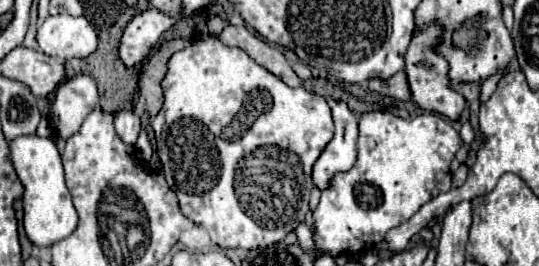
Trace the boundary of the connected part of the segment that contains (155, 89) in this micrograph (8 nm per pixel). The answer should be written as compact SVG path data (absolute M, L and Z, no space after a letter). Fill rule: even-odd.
M170 40L162 44L156 54L152 54L140 70L140 82L138 82L138 92L146 100L146 112L150 118L154 118L160 112L160 106L164 102L160 80L166 74L166 60L180 48L184 48L188 40Z

